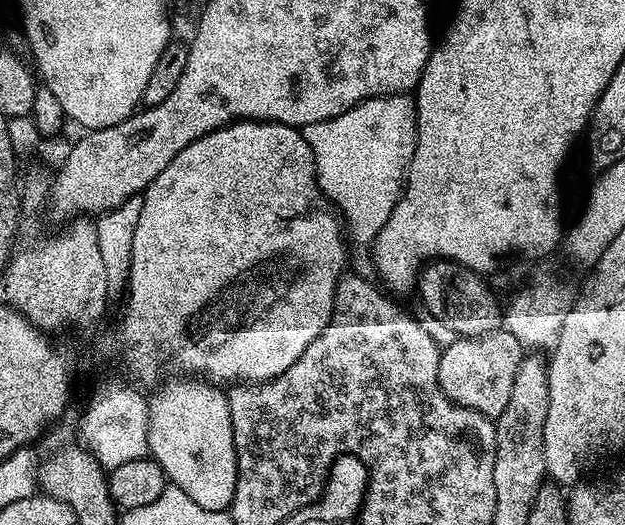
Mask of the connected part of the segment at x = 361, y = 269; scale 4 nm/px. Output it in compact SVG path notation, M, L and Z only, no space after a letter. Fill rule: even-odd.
M396 93L386 97L369 97L363 103L335 115L323 123L304 126L307 147L311 147L313 162L317 168L317 185L321 188L329 204L343 218L347 230L347 257L351 269L358 277L366 279L374 276L371 250L373 241L383 231L391 211L397 206L405 188L405 178L417 142L417 102L409 93Z

